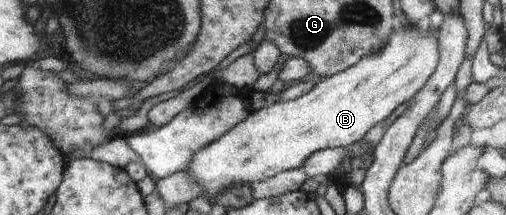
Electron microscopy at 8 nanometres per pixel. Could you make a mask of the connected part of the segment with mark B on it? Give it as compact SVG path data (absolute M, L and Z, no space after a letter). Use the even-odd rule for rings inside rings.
M410 25L405 30L393 30L386 43L377 52L359 60L353 67L338 71L329 78L321 78L313 88L299 98L277 101L252 111L237 127L215 140L210 147L203 148L191 163L193 180L205 186L205 195L213 199L235 184L261 185L261 180L275 176L285 170L302 167L313 152L325 148L345 148L358 143L373 126L377 126L403 102L413 99L432 78L441 60L438 48L439 30L422 25Z

